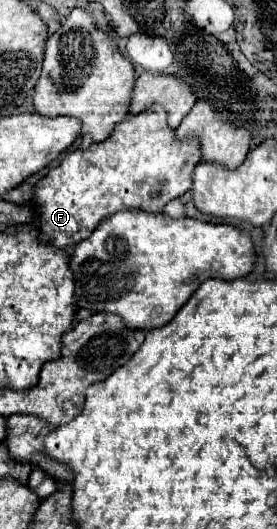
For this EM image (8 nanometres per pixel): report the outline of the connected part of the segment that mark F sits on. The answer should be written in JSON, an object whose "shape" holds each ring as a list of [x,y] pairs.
{"shape":[[[161,106],[157,110],[147,110],[137,116],[131,116],[115,128],[111,138],[69,152],[61,160],[61,164],[57,168],[51,168],[49,174],[35,186],[33,204],[37,208],[39,240],[51,242],[51,246],[55,248],[71,250],[75,244],[89,238],[103,218],[113,216],[119,210],[141,208],[145,212],[161,212],[169,200],[179,198],[191,190],[193,170],[199,162],[201,146],[197,146],[197,138],[179,140],[175,136],[175,130],[169,128],[167,114]]]}

